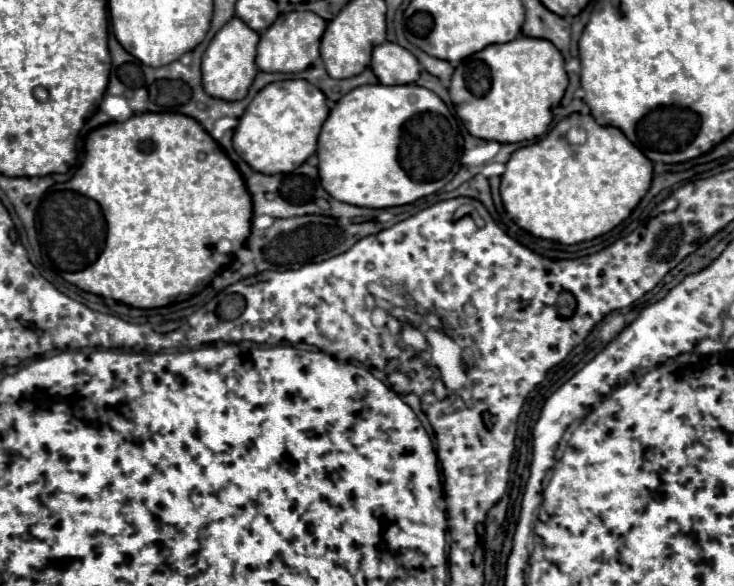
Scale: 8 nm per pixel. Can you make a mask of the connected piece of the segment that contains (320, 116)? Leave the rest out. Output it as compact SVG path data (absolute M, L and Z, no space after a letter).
M288 79L266 85L246 107L234 131L234 151L254 169L266 175L292 173L314 151L316 139L328 117L324 93L304 79Z

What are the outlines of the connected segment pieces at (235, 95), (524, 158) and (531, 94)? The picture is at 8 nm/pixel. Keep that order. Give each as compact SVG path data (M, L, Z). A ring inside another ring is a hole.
M232 17L210 41L208 49L202 57L202 85L204 91L212 97L226 99L226 101L238 101L244 99L254 75L256 75L256 45L258 45L258 33L252 31L242 19Z
M574 113L556 123L550 129L550 133L540 141L520 147L518 151L512 153L504 171L504 191L500 183L500 195L508 217L514 219L518 227L542 239L574 245L604 235L612 231L618 223L622 223L646 195L646 191L650 189L650 181L652 181L652 161L636 145L632 145L620 129L602 127L590 115ZM572 127L582 129L586 133L584 143L576 145L568 141L566 135Z
M520 35L510 43L488 45L474 57L488 63L492 71L490 91L482 97L472 95L464 81L464 67L454 73L450 85L450 99L468 133L498 143L520 143L546 133L552 123L552 109L560 103L568 87L560 51L546 39L528 39Z

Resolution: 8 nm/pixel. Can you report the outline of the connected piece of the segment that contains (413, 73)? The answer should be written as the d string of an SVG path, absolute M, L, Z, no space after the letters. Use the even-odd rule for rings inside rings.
M390 41L374 47L370 67L382 85L408 85L416 83L420 77L420 63L416 57Z

